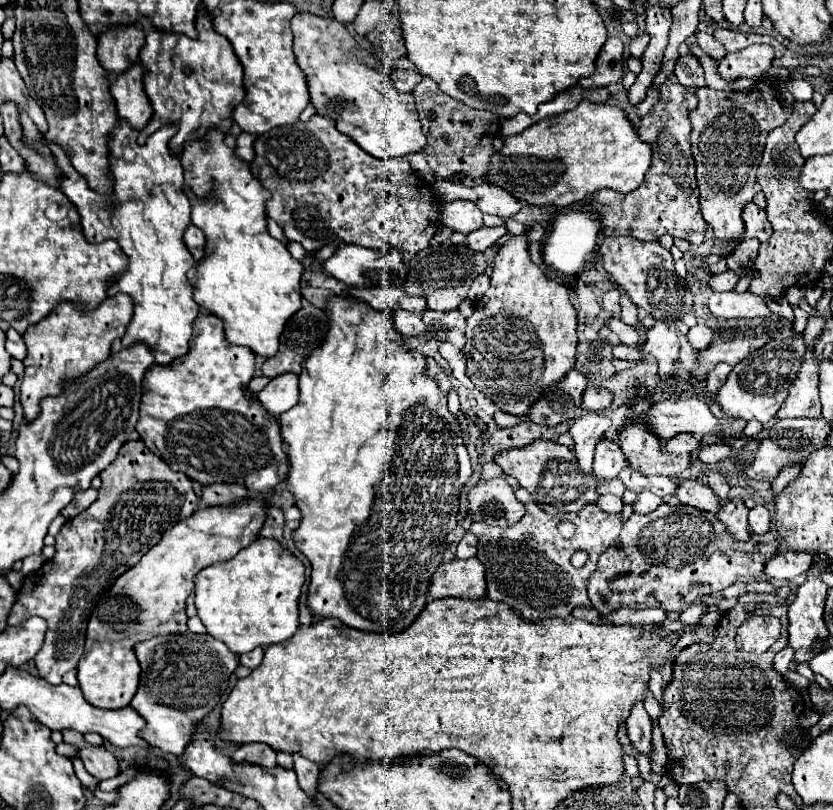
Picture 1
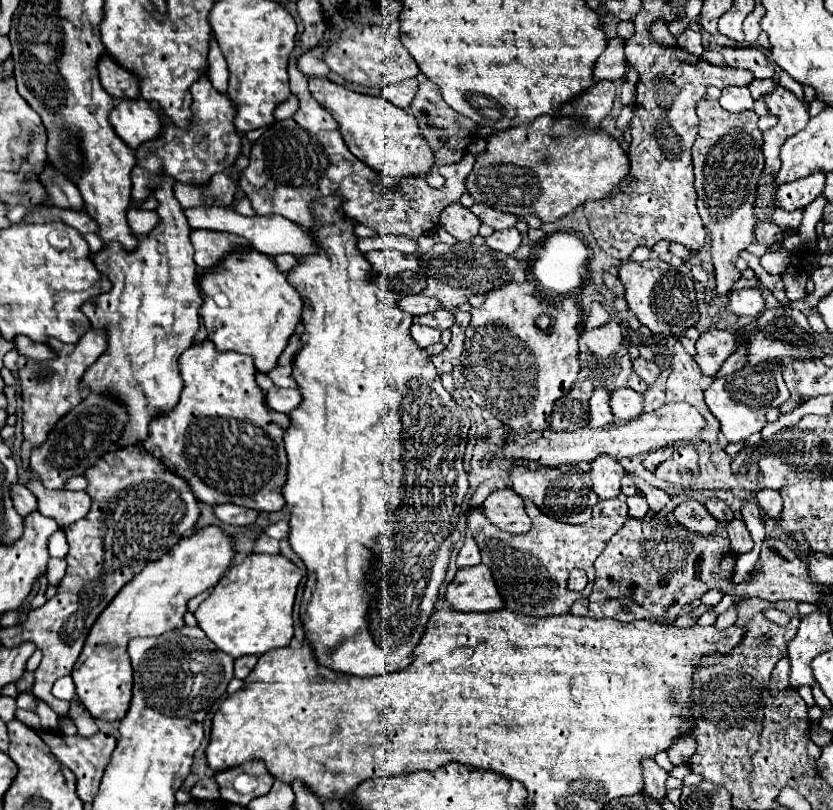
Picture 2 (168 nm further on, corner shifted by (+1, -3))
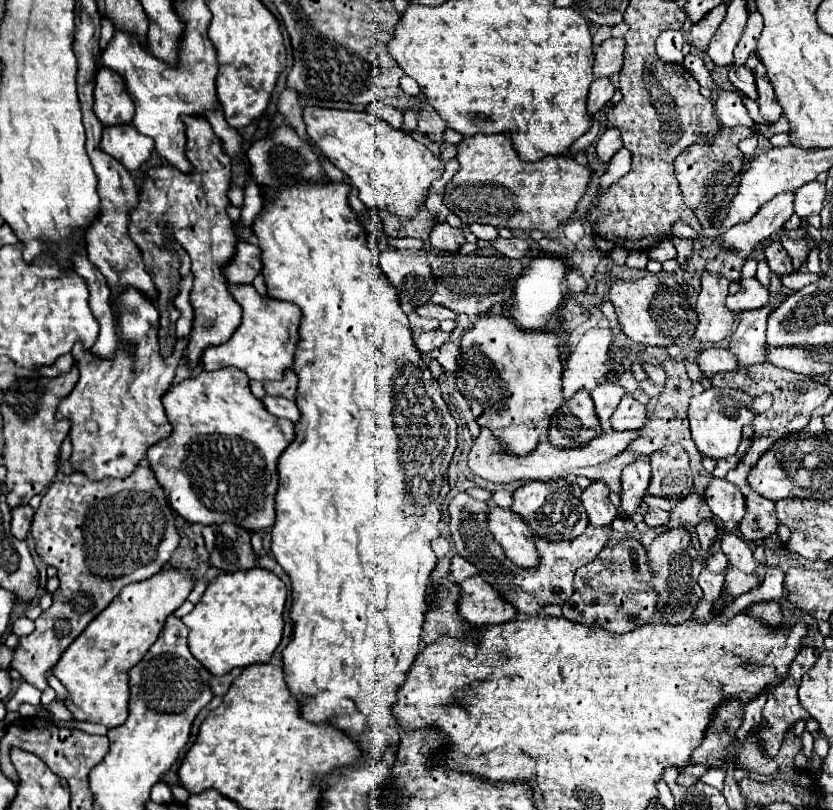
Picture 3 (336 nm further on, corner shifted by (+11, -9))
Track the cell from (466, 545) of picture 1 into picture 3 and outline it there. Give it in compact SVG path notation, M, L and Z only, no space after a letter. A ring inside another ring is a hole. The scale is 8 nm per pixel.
M454 556L452 558L452 564L450 564L450 574L454 578L454 582L464 582L466 578L470 576L476 576L476 566L472 566L470 562L466 562L462 556Z

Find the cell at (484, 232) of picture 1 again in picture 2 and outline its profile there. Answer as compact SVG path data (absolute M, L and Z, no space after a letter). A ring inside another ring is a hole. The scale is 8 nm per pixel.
M506 228L506 230L498 230L494 232L492 236L486 238L486 246L490 250L496 250L496 252L504 252L504 254L514 254L518 250L522 242L522 236L518 234L516 228Z

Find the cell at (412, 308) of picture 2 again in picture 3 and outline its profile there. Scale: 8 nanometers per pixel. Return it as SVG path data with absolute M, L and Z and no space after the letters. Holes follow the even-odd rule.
M426 304L426 306L420 306L416 308L416 312L424 318L436 318L436 320L448 320L448 318L456 318L458 314L444 308L444 306L438 306L438 304Z

